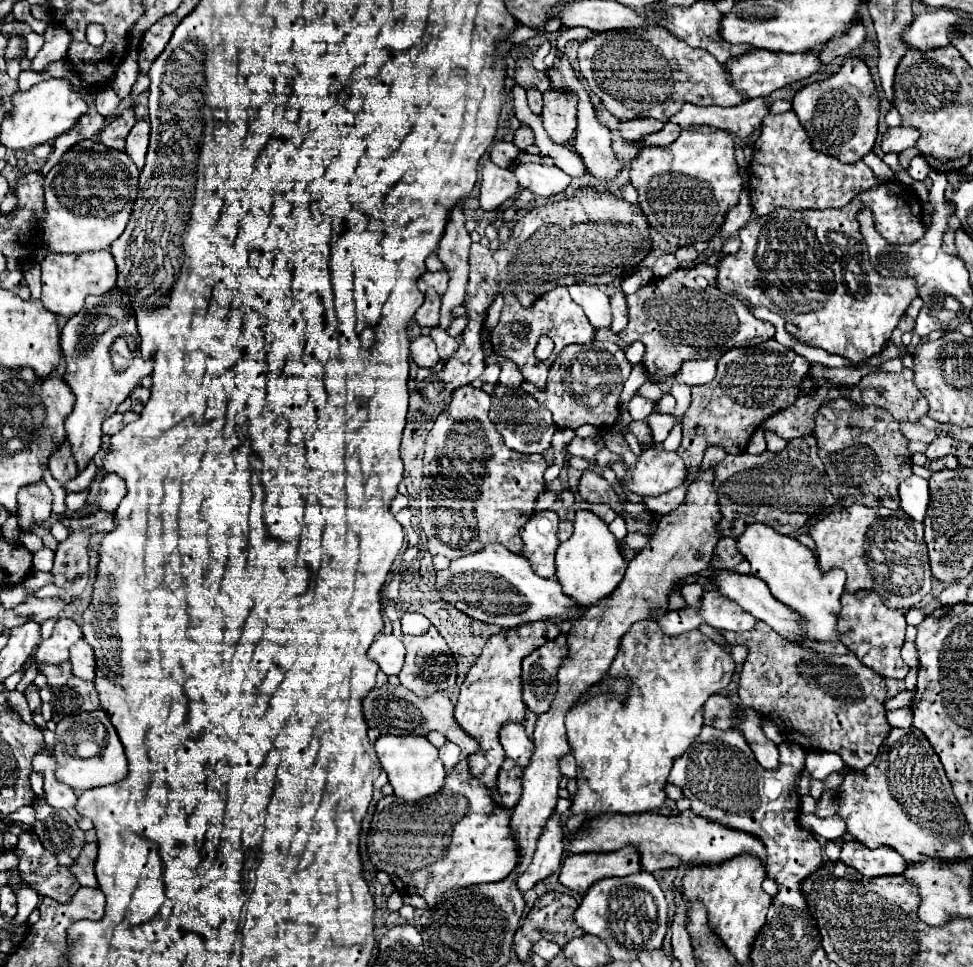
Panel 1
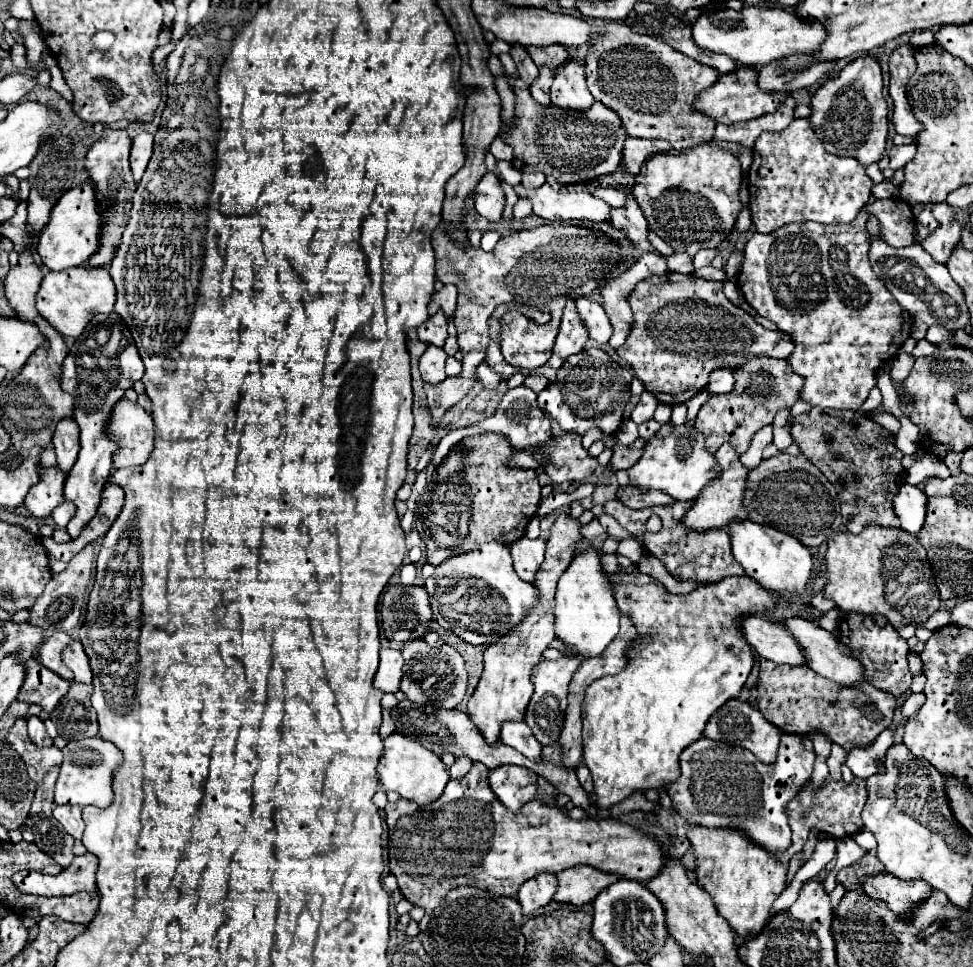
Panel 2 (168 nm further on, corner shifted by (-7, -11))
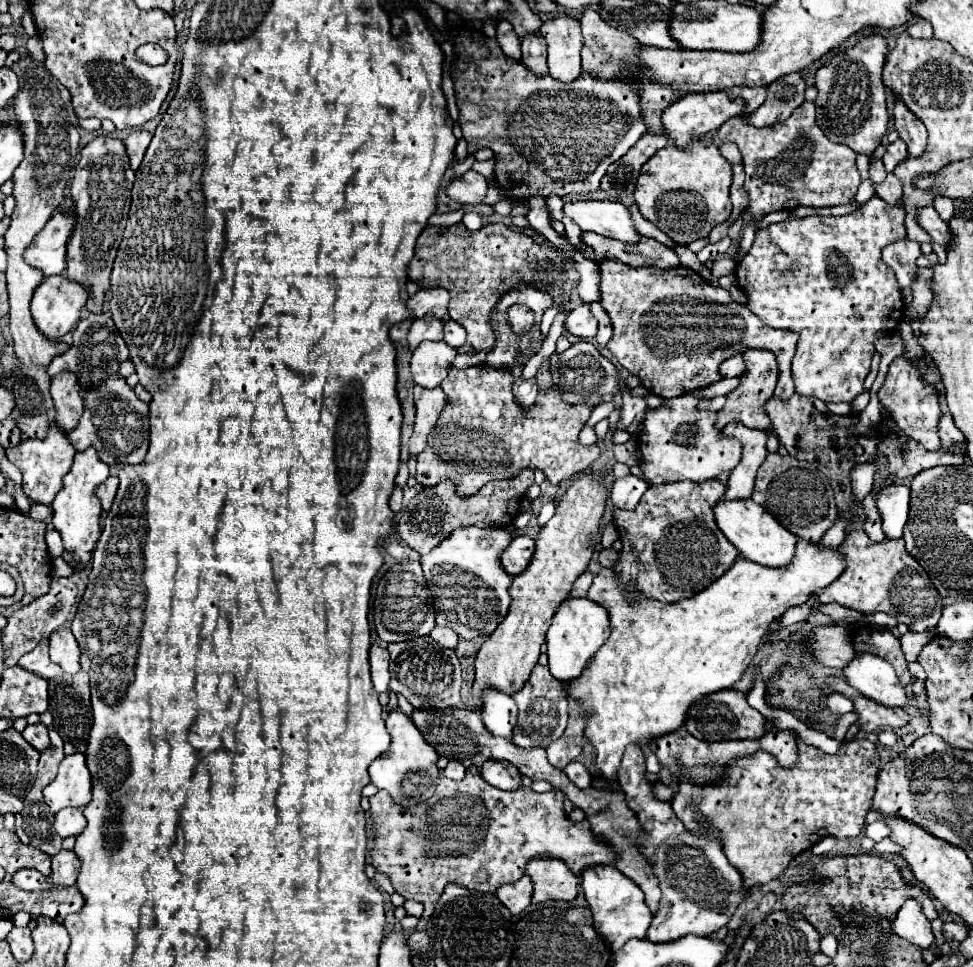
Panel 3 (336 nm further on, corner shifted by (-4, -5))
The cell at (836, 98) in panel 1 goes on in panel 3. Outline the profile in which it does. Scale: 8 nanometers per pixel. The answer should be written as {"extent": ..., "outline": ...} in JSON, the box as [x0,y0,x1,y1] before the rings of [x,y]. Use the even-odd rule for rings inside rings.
{"extent":[816,35,888,155],"outline":[[[870,35],[850,49],[840,49],[816,71],[816,121],[828,139],[848,145],[852,151],[872,155],[880,145],[886,125],[886,89],[882,85],[882,69],[888,45],[884,37]]]}

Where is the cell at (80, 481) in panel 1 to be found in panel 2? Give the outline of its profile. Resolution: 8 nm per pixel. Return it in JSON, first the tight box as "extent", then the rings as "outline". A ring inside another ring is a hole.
{"extent":[51,501,75,527],"outline":[[[63,501],[63,503],[51,513],[53,521],[55,521],[59,527],[67,527],[67,523],[73,519],[73,515],[75,515],[75,503],[71,503],[71,501]]]}

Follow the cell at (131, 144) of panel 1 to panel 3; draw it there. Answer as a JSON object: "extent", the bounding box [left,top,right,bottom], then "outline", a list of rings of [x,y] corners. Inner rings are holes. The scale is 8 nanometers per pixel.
{"extent":[124,131,152,171],"outline":[[[132,131],[132,133],[126,137],[124,145],[126,145],[128,157],[130,157],[130,167],[132,167],[132,171],[136,171],[136,169],[140,167],[142,157],[144,157],[150,141],[152,141],[152,133],[148,133],[148,131]]]}

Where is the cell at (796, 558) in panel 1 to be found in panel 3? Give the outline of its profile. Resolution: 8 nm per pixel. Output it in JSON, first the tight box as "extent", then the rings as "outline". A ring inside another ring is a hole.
{"extent":[714,499,796,567],"outline":[[[734,499],[734,501],[718,501],[714,507],[714,517],[718,529],[728,537],[728,541],[740,551],[742,557],[756,561],[766,567],[786,567],[794,557],[796,535],[788,533],[764,507],[754,503],[752,499]]]}

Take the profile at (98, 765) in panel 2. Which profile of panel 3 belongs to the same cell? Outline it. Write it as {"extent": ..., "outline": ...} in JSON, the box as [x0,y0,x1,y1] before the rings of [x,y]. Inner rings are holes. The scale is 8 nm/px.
{"extent":[44,753,92,813],"outline":[[[82,753],[64,757],[56,779],[44,787],[44,801],[52,813],[64,807],[84,807],[92,799],[90,771]]]}

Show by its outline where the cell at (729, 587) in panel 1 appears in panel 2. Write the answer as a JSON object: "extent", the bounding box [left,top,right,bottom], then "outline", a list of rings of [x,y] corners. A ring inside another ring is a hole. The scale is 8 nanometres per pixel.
{"extent":[783,617,865,687],"outline":[[[803,617],[783,619],[783,625],[785,625],[785,629],[795,637],[795,641],[799,643],[799,647],[803,649],[803,657],[805,657],[807,665],[809,665],[815,673],[819,673],[819,675],[823,675],[823,677],[827,677],[827,679],[843,685],[843,687],[851,687],[851,685],[855,685],[855,683],[865,681],[865,677],[863,677],[863,667],[861,667],[853,657],[849,657],[847,647],[845,647],[833,633],[821,629],[819,625],[815,625],[813,621],[807,621],[807,619],[803,619]]]}

